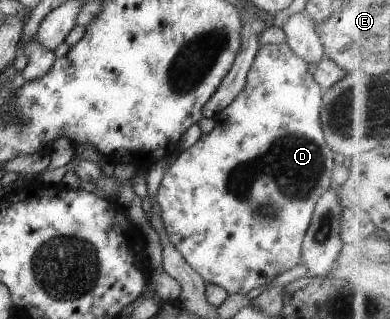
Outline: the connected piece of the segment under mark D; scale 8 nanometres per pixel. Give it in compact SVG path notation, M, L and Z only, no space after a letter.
M286 42L281 44L263 44L258 48L250 65L244 85L228 105L213 115L215 124L208 133L200 137L178 155L166 169L158 185L156 203L161 211L161 222L168 239L184 261L208 283L222 287L228 294L242 293L245 295L254 287L264 285L275 276L290 269L299 263L301 254L301 241L308 227L316 200L325 189L331 185L339 175L340 162L334 157L333 151L325 144L321 123L319 120L319 107L321 104L322 88L313 80L313 75L308 73L307 63L292 53Z

